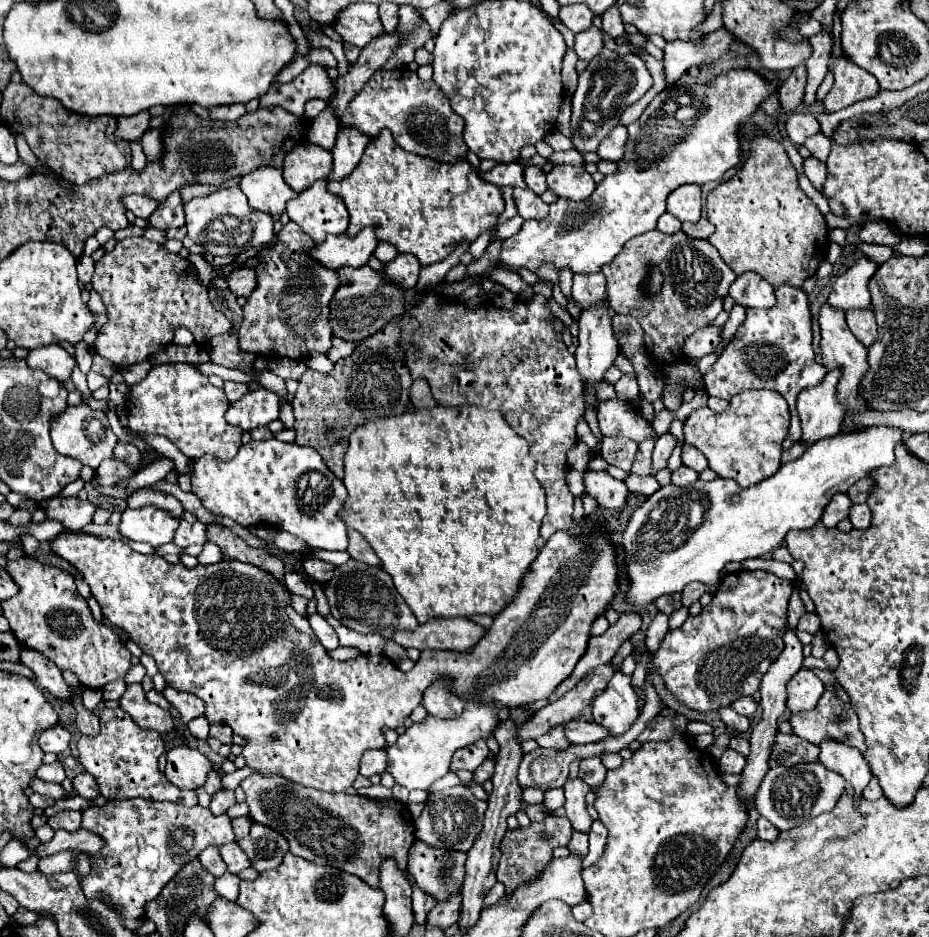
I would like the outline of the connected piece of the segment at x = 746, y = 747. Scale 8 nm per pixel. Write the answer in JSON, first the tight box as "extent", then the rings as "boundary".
{"extent":[728,735,750,755],"boundary":[[[740,735],[730,737],[728,747],[734,749],[734,751],[738,751],[738,753],[742,753],[742,755],[748,755],[748,751],[750,751],[750,743],[748,743],[744,737],[740,737]]]}

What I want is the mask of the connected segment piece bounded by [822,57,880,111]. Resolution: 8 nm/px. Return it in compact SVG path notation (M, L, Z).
M830 57L830 69L834 71L836 81L828 95L822 99L826 111L840 111L860 99L878 95L880 91L876 79L872 79L868 71L856 67L854 63L848 63L844 57Z

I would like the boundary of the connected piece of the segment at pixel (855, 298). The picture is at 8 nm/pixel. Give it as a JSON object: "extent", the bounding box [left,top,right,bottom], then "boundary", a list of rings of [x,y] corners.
{"extent":[828,257,878,311],"boundary":[[[860,257],[856,263],[852,263],[852,267],[844,275],[836,279],[828,303],[832,303],[832,307],[840,307],[842,311],[848,311],[852,307],[856,309],[870,307],[868,283],[876,273],[876,269],[878,269],[876,261]]]}

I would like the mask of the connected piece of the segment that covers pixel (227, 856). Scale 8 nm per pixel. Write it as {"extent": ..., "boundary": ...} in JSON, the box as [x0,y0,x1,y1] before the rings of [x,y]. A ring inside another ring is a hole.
{"extent":[220,843,250,873],"boundary":[[[238,843],[222,845],[222,847],[220,847],[220,857],[222,857],[222,861],[228,865],[228,871],[230,871],[230,873],[238,873],[238,871],[250,867],[248,857],[244,855],[244,851],[240,851]]]}

